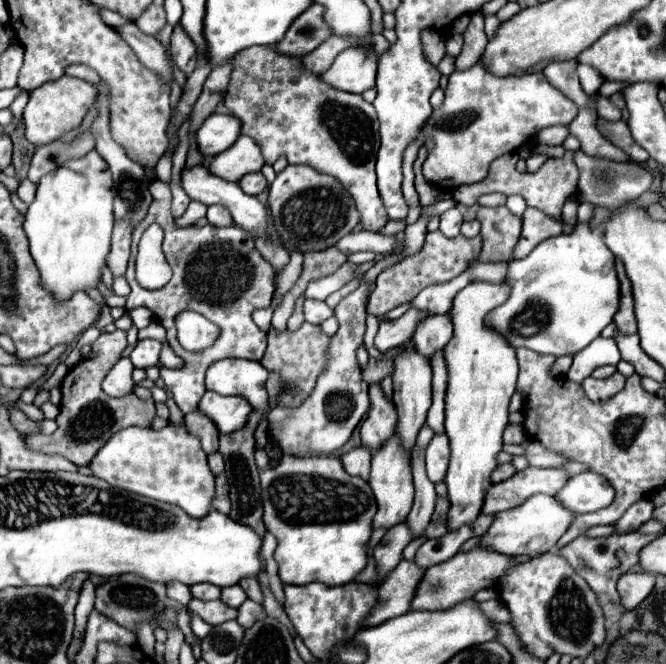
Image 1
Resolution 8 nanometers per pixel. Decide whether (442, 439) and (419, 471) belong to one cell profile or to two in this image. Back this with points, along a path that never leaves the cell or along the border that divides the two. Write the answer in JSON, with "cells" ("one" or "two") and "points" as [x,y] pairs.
{"cells":"two","points":[[435,434],[432,440],[430,440],[430,443],[428,444],[425,453],[426,472],[428,478],[435,485]]}

